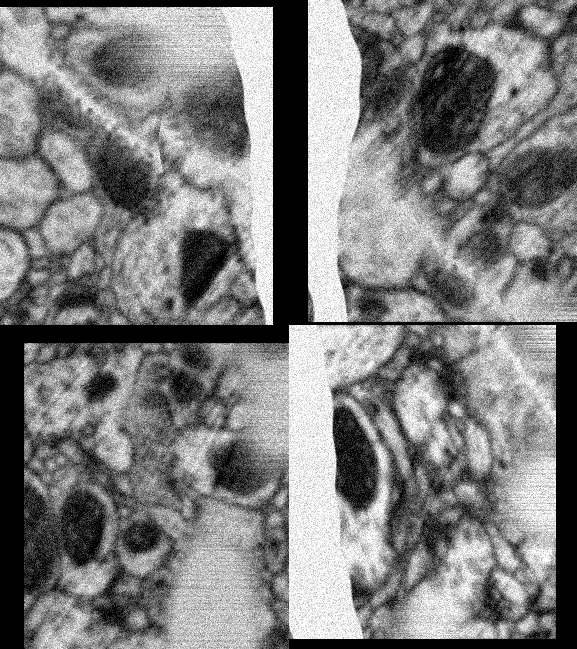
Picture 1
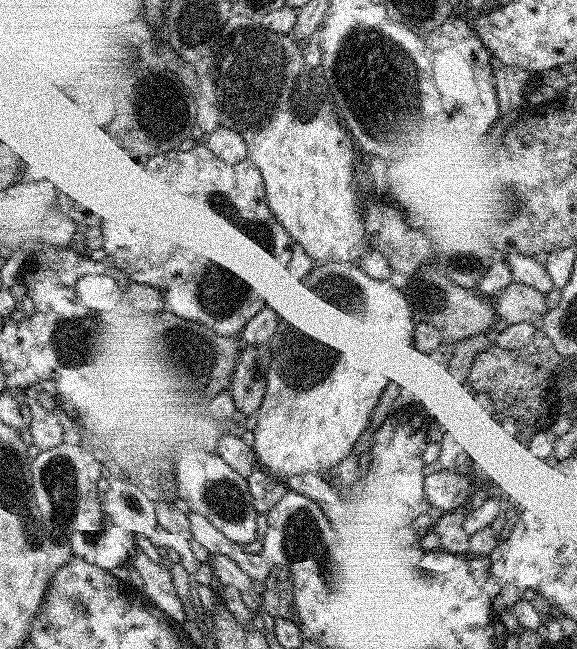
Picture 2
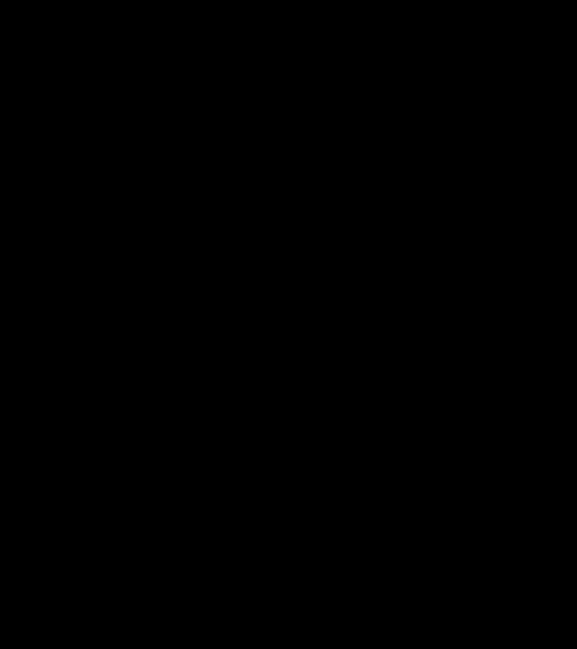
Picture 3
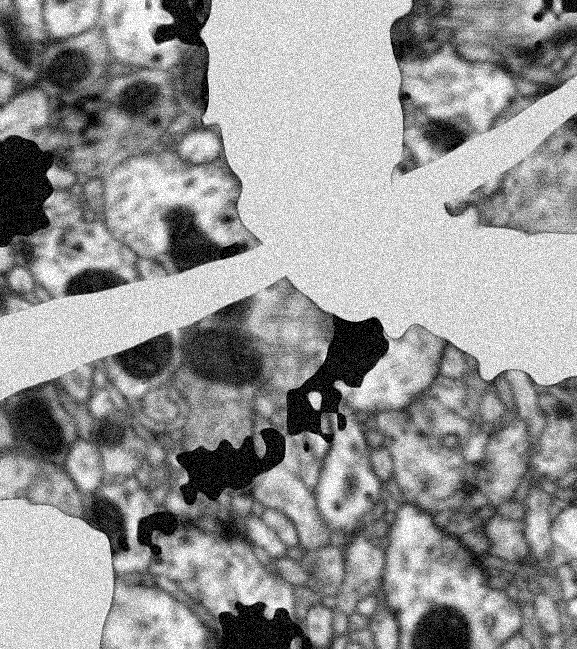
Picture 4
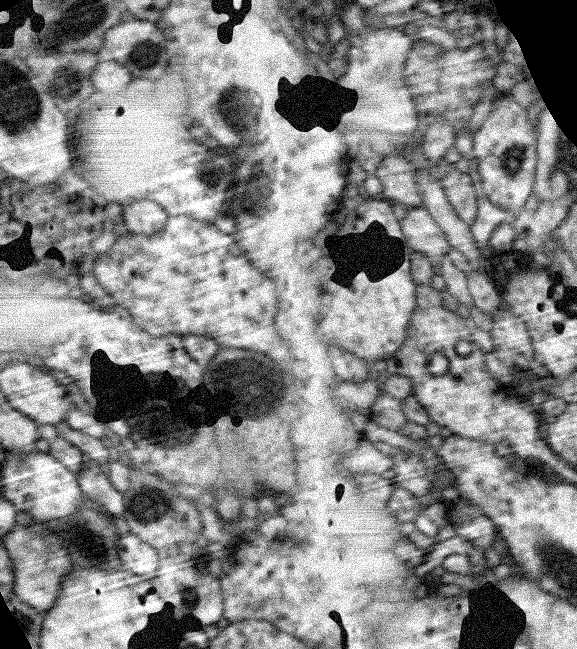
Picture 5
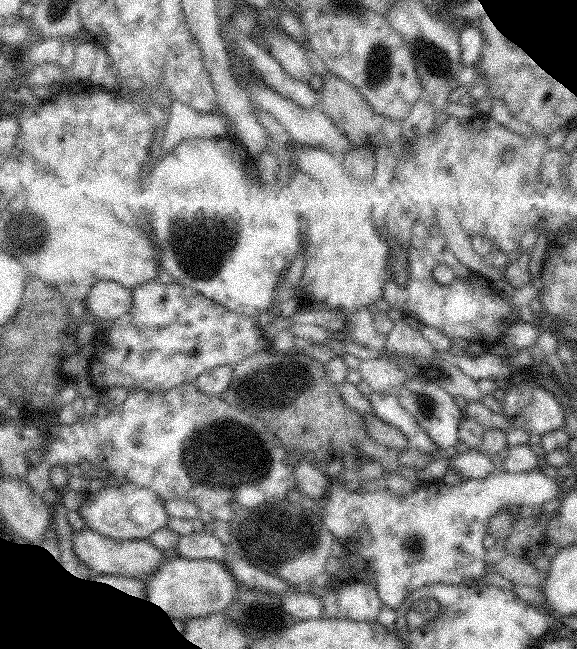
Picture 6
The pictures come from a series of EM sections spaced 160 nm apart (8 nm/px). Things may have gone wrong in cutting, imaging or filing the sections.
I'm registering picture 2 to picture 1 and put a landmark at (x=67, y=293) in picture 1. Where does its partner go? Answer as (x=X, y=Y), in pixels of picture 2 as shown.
(x=46, y=259)

